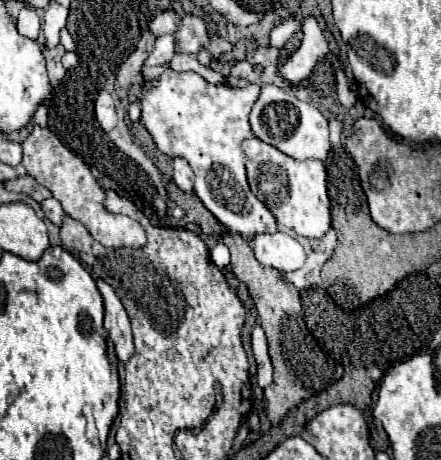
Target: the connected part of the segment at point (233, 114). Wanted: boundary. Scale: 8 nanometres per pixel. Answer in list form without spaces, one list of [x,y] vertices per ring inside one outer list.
[[[170,68],[164,70],[160,80],[154,84],[154,88],[142,98],[142,124],[154,138],[160,152],[166,156],[182,156],[192,166],[196,180],[194,180],[194,192],[200,198],[200,202],[214,214],[214,218],[228,228],[234,234],[240,234],[246,240],[252,240],[258,234],[274,234],[278,232],[276,218],[272,212],[250,192],[246,182],[246,170],[244,170],[244,154],[240,150],[242,140],[252,138],[252,128],[248,122],[248,114],[256,102],[256,94],[260,94],[258,84],[250,84],[250,88],[232,88],[232,86],[214,86],[208,84],[202,76],[196,72],[174,72]]]

